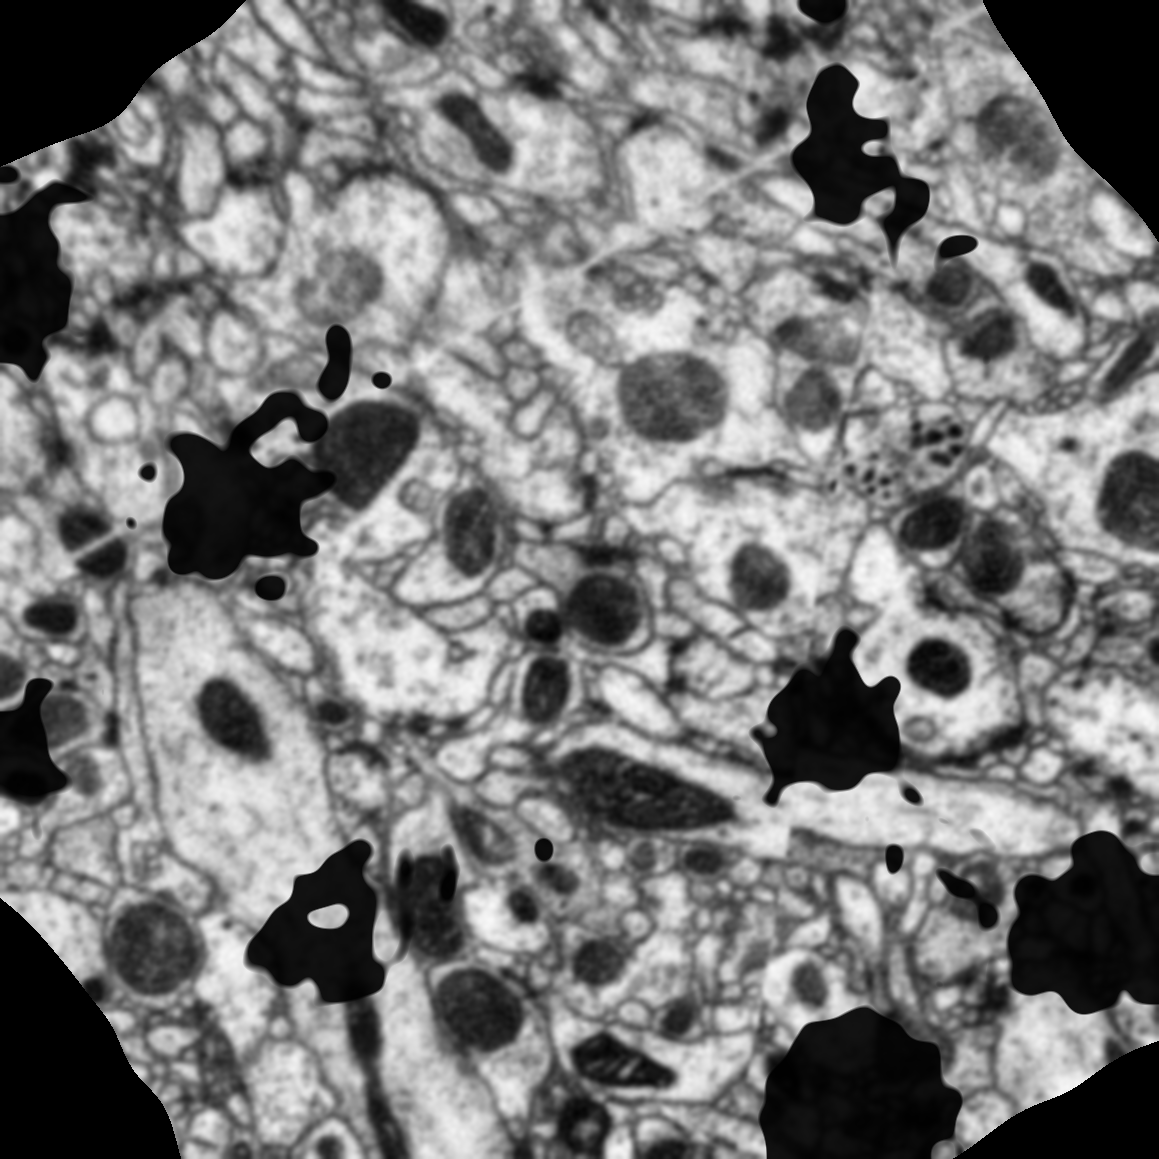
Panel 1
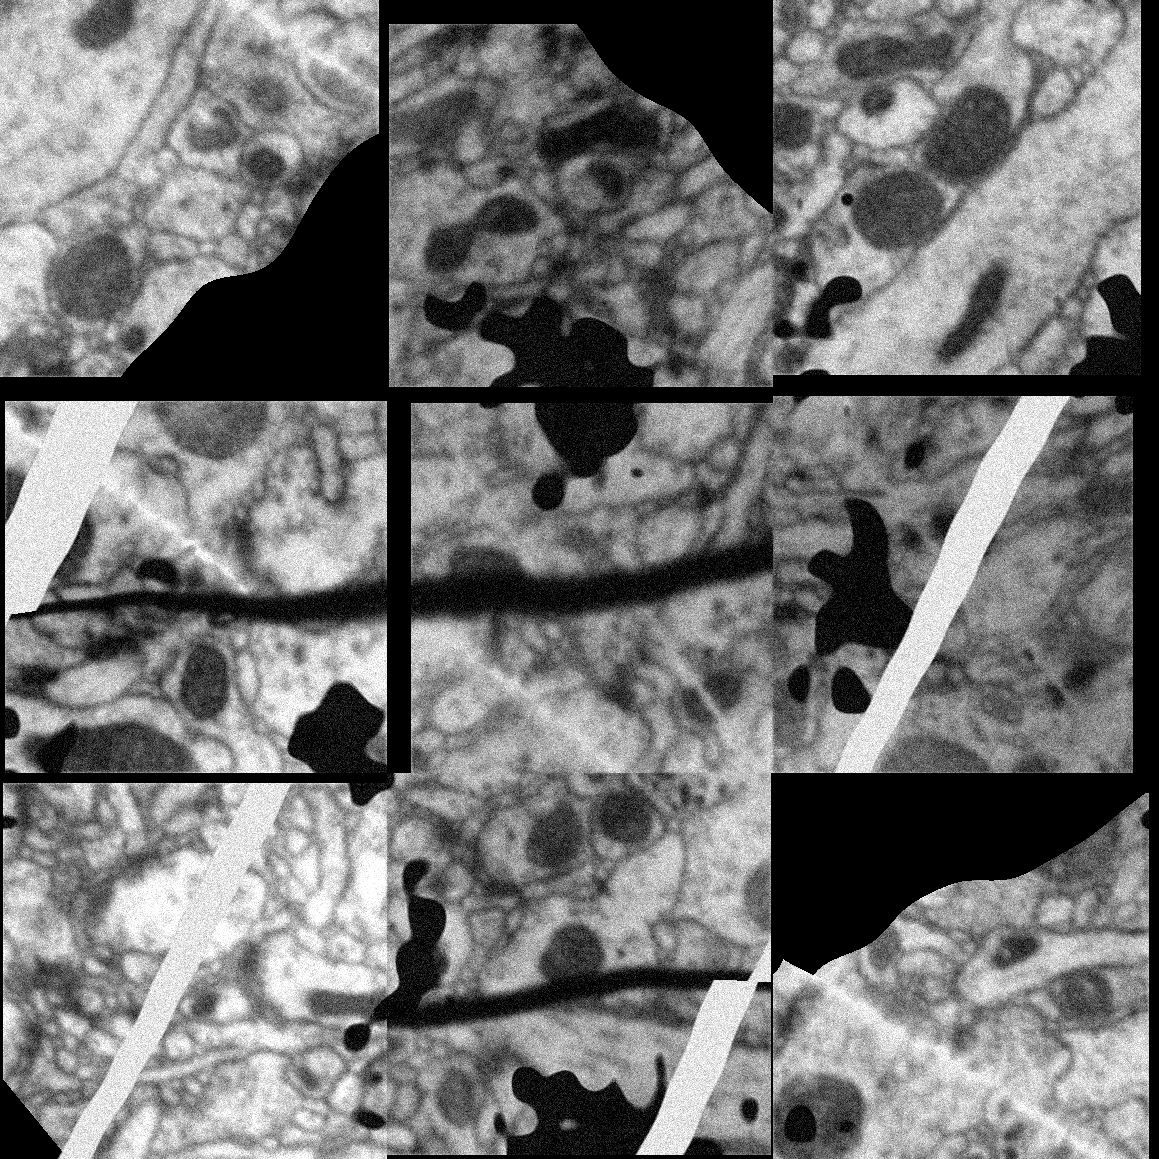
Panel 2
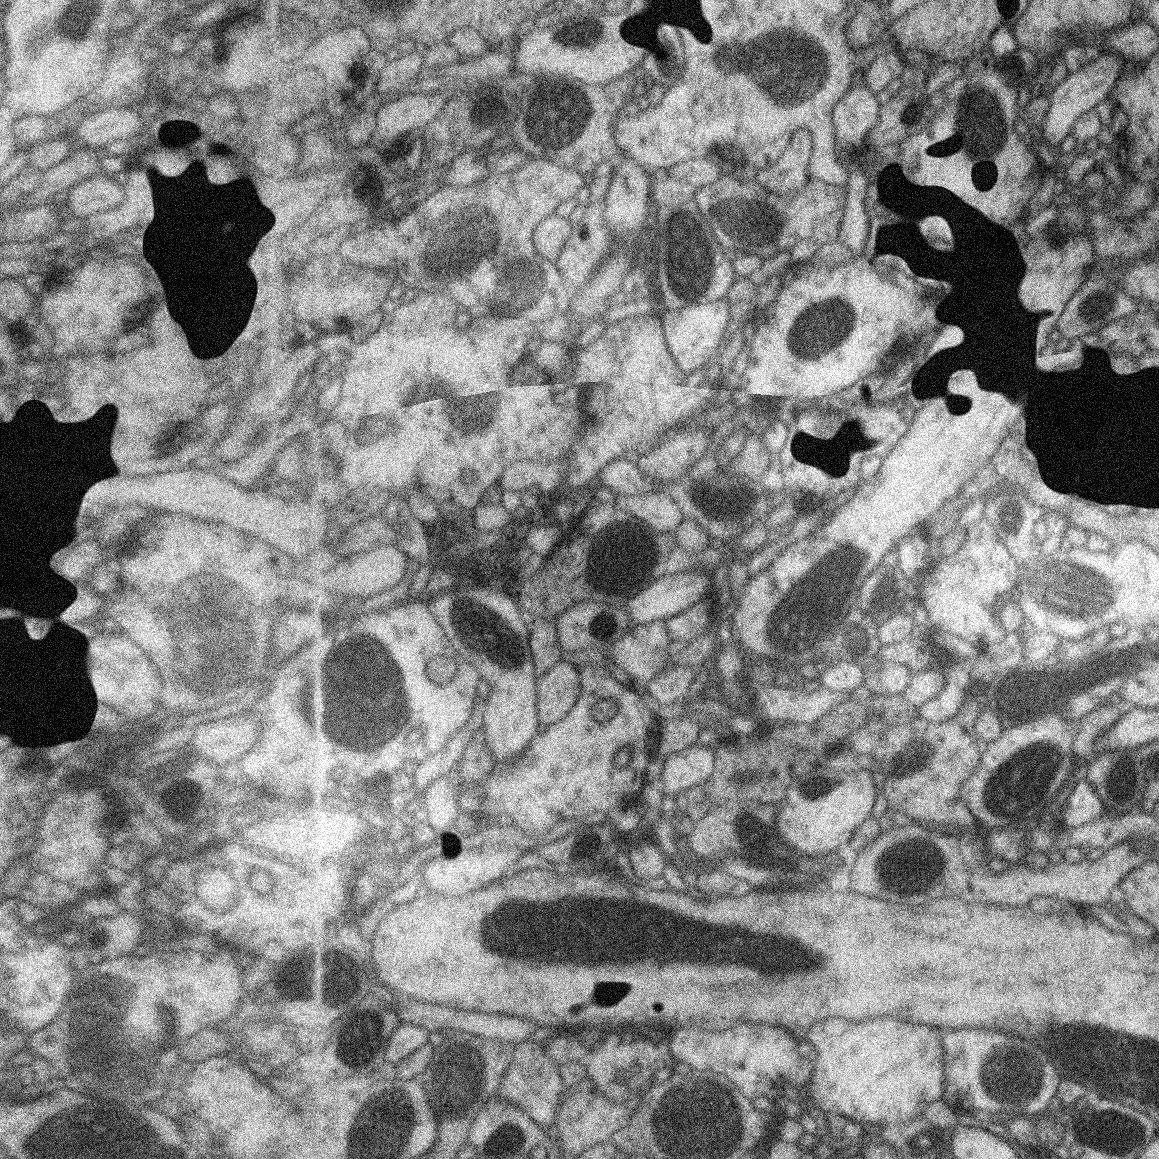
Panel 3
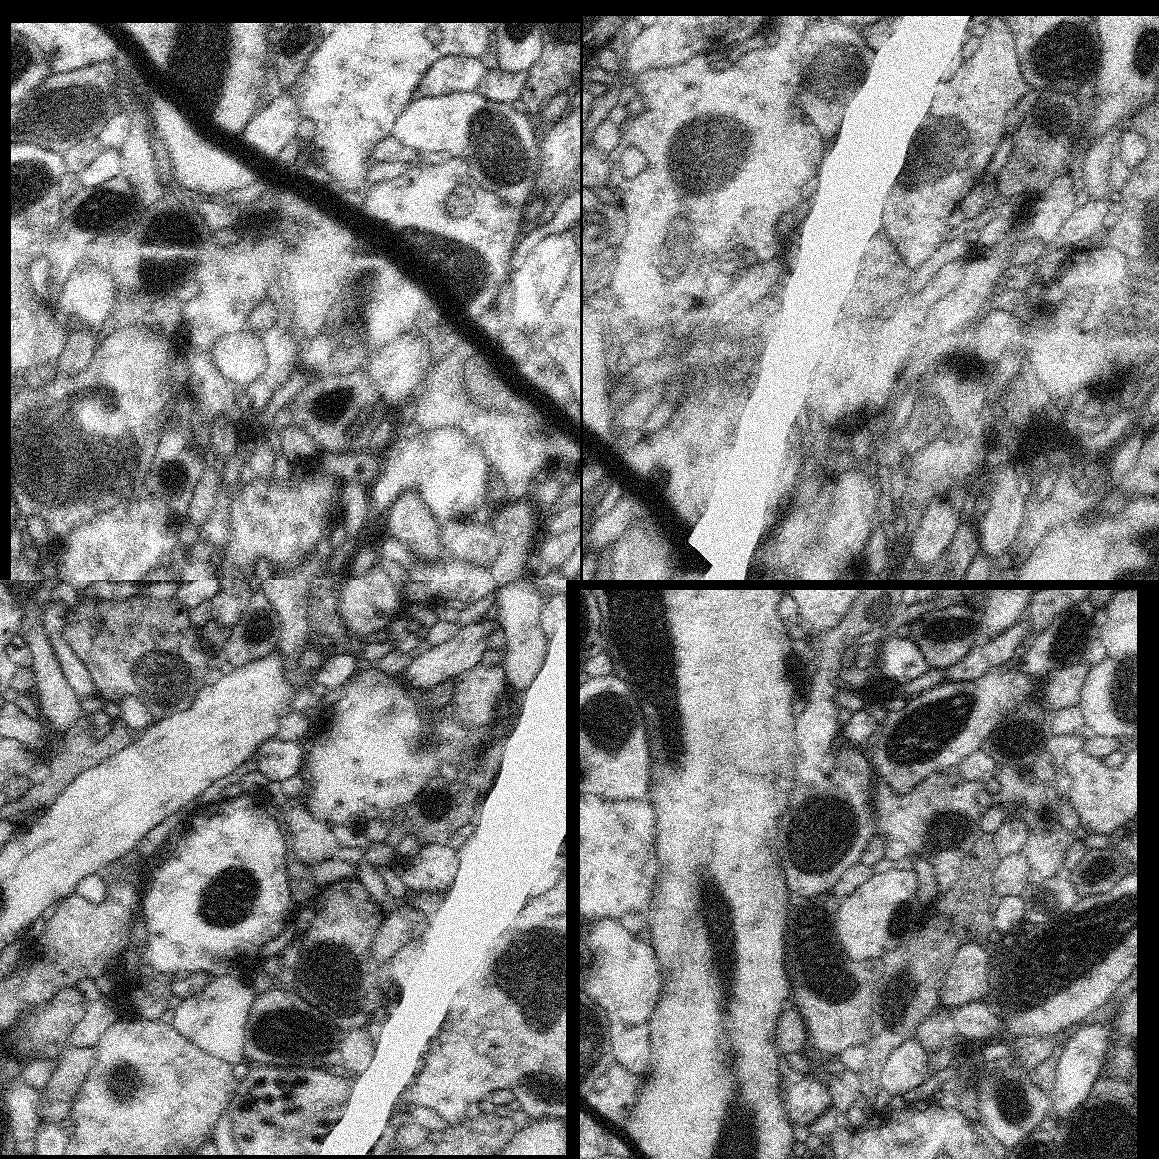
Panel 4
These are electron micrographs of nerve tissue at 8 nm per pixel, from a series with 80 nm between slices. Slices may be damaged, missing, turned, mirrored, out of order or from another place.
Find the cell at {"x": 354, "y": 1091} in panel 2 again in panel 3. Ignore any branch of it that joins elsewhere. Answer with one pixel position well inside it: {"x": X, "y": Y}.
{"x": 1084, "y": 807}

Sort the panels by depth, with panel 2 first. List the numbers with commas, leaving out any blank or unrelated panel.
2, 1, 4, 3

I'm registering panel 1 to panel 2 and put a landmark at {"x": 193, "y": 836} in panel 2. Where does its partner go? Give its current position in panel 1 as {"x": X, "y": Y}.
{"x": 827, "y": 947}

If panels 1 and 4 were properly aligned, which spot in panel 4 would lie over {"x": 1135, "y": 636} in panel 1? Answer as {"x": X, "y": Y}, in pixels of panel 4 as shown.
{"x": 415, "y": 832}

